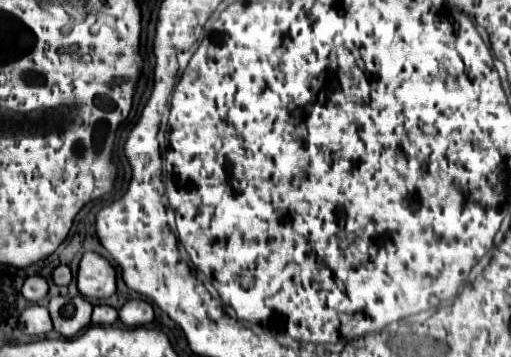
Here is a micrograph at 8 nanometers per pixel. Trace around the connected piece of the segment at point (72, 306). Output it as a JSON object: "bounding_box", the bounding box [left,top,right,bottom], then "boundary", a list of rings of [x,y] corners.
{"bounding_box":[48,296,92,338],"boundary":[[[56,296],[50,298],[48,304],[54,330],[60,332],[66,338],[72,338],[80,334],[84,328],[90,326],[90,314],[92,314],[92,304],[84,296]]]}

